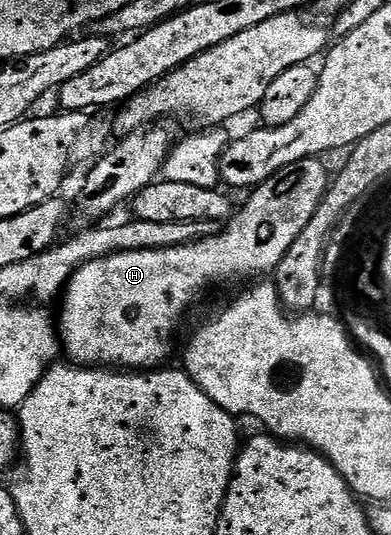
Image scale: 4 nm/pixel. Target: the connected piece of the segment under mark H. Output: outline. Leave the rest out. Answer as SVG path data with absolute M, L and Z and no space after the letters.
M320 157L303 159L284 170L274 173L265 183L251 192L244 208L237 210L226 226L216 235L177 247L144 248L137 251L118 251L101 259L91 260L73 272L62 291L64 304L58 315L58 339L62 351L73 364L101 369L156 369L168 359L172 351L172 334L184 319L184 314L203 297L204 291L219 283L232 283L235 279L260 277L263 271L275 272L286 257L286 249L294 245L294 237L306 229L310 217L328 191L330 171L324 168Z

